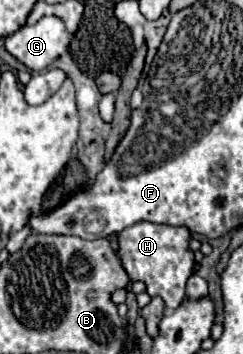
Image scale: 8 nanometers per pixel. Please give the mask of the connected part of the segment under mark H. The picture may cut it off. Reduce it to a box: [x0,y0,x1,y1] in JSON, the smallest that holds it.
[118,222,194,308]

